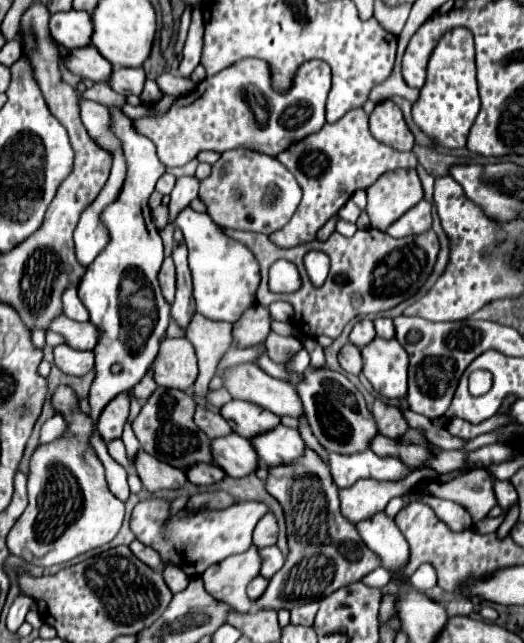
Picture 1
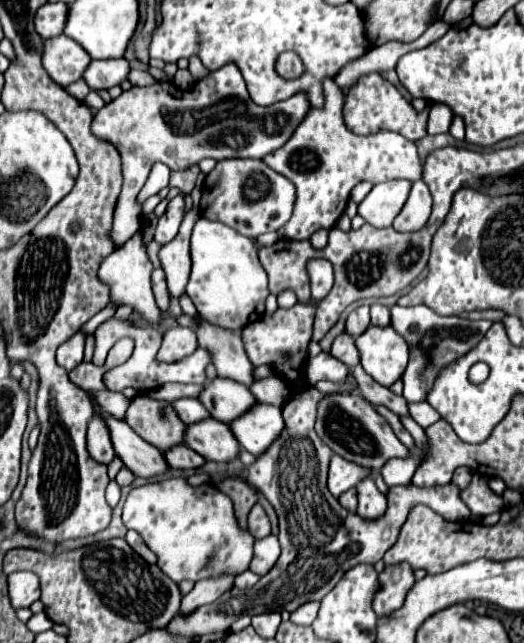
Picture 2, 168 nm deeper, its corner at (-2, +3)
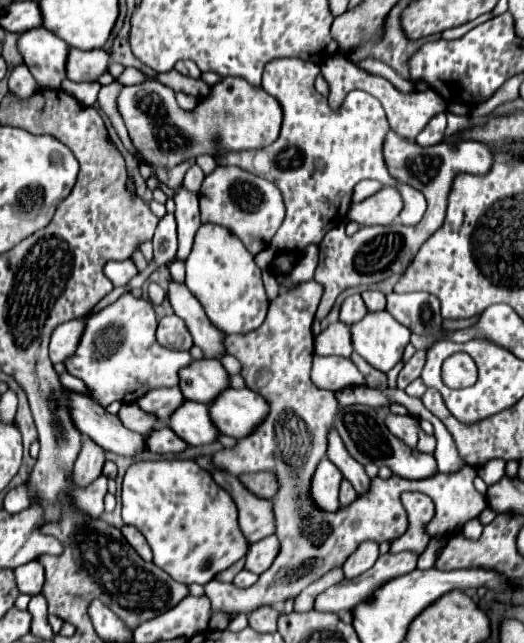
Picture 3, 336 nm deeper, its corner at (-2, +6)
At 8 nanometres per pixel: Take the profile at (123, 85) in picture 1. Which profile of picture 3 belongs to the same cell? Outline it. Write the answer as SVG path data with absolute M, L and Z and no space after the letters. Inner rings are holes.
M70 48L66 58L66 78L72 82L94 82L108 68L108 52L98 50L78 50Z

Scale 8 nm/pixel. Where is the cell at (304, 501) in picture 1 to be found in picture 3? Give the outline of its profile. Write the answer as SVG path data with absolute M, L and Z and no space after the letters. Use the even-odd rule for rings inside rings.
M314 280L296 284L290 290L278 294L268 308L264 324L248 334L230 334L224 338L226 352L238 358L242 364L242 378L246 388L262 394L270 406L270 414L254 434L238 438L232 448L222 448L214 454L214 466L228 470L230 474L272 470L278 476L280 490L274 498L276 514L276 536L282 544L280 554L274 564L258 578L250 588L236 588L234 584L224 584L212 580L204 586L206 596L212 602L212 612L222 610L228 614L250 614L260 606L272 606L288 598L298 596L308 584L316 582L334 566L342 566L346 558L364 540L396 540L408 530L408 514L400 502L404 492L422 492L432 498L436 512L426 526L430 536L446 536L478 516L488 504L486 496L480 494L472 480L476 478L476 468L464 466L454 474L436 474L426 480L404 480L400 476L382 480L372 478L370 490L358 496L350 506L340 508L334 514L320 512L310 500L310 478L318 462L326 456L326 434L332 426L334 414L338 412L336 392L322 390L312 384L310 368L314 356L314 336L312 320L322 296L322 286Z

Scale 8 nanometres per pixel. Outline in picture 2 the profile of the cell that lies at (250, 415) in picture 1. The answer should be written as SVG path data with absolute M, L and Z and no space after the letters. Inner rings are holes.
M220 377L208 383L198 399L204 403L210 415L222 423L242 417L242 413L248 413L256 405L256 397L248 387Z

